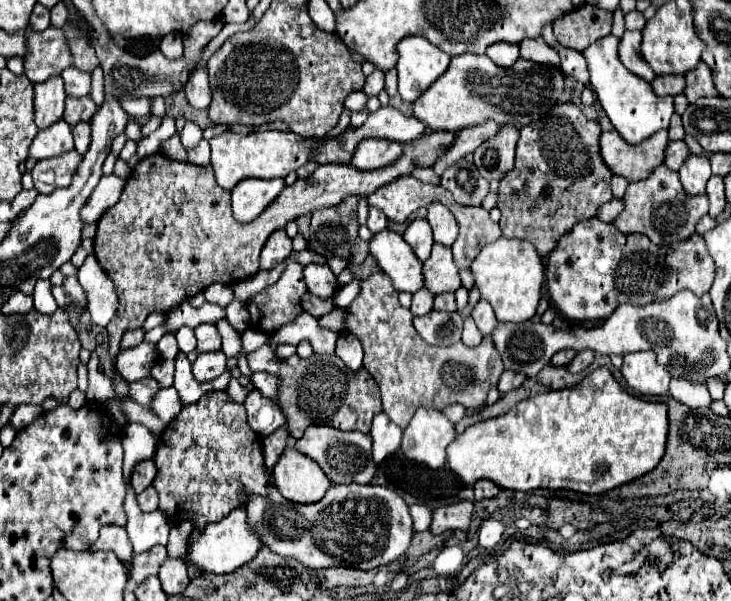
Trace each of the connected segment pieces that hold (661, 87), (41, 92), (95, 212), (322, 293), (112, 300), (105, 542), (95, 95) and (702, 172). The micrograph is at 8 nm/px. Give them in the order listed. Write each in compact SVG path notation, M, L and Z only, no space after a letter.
M655 76L651 82L651 88L657 96L677 96L677 94L683 94L685 90L685 78L683 76L667 76L667 78Z
M49 78L47 82L33 84L35 88L35 124L37 128L47 128L63 116L65 90L63 78Z
M109 174L109 176L103 176L101 182L95 186L91 198L87 200L87 206L83 210L83 218L87 224L91 224L93 220L99 220L103 216L103 212L111 206L115 206L127 184L127 178L121 178L117 174Z
M307 264L303 268L303 280L307 284L307 290L323 300L331 298L331 294L335 292L337 284L335 284L335 274L331 272L331 268L327 264Z
M93 254L85 258L85 264L78 269L77 278L87 296L87 310L93 322L97 326L107 326L117 312L115 284L111 284L111 279Z
M115 524L101 528L99 540L91 546L91 550L111 550L117 554L117 558L121 562L131 562L131 558L133 558L127 530L123 526L115 526Z
M97 67L93 70L93 84L91 84L91 98L95 100L95 106L101 106L103 104L103 70L101 67Z
M691 154L687 158L687 162L683 164L683 168L679 168L679 178L681 178L681 184L683 184L687 194L691 194L691 196L703 194L705 192L705 184L711 178L709 158Z

